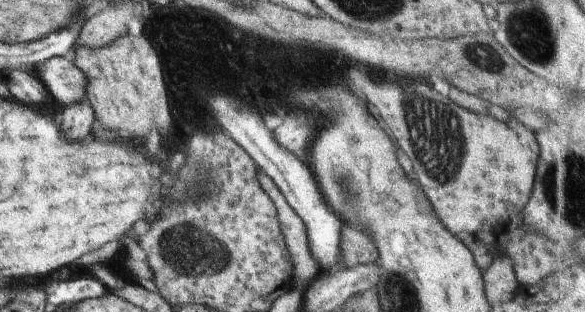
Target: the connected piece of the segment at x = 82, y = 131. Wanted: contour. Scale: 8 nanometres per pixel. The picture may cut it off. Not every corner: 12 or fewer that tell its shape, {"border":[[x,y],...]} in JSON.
{"border":[[88,101],[58,109],[60,127],[74,141],[86,139],[96,121]]}

